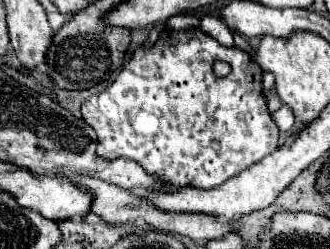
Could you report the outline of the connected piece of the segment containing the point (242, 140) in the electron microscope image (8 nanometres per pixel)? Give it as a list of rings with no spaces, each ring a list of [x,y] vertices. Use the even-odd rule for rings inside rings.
[[[162,30],[152,46],[142,44],[120,70],[112,86],[82,104],[82,118],[98,134],[98,154],[106,160],[132,158],[162,184],[216,188],[228,178],[260,162],[278,148],[278,126],[274,124],[262,88],[262,68],[244,50],[226,48],[202,30]],[[224,60],[232,66],[226,78],[216,78],[212,64]]]

